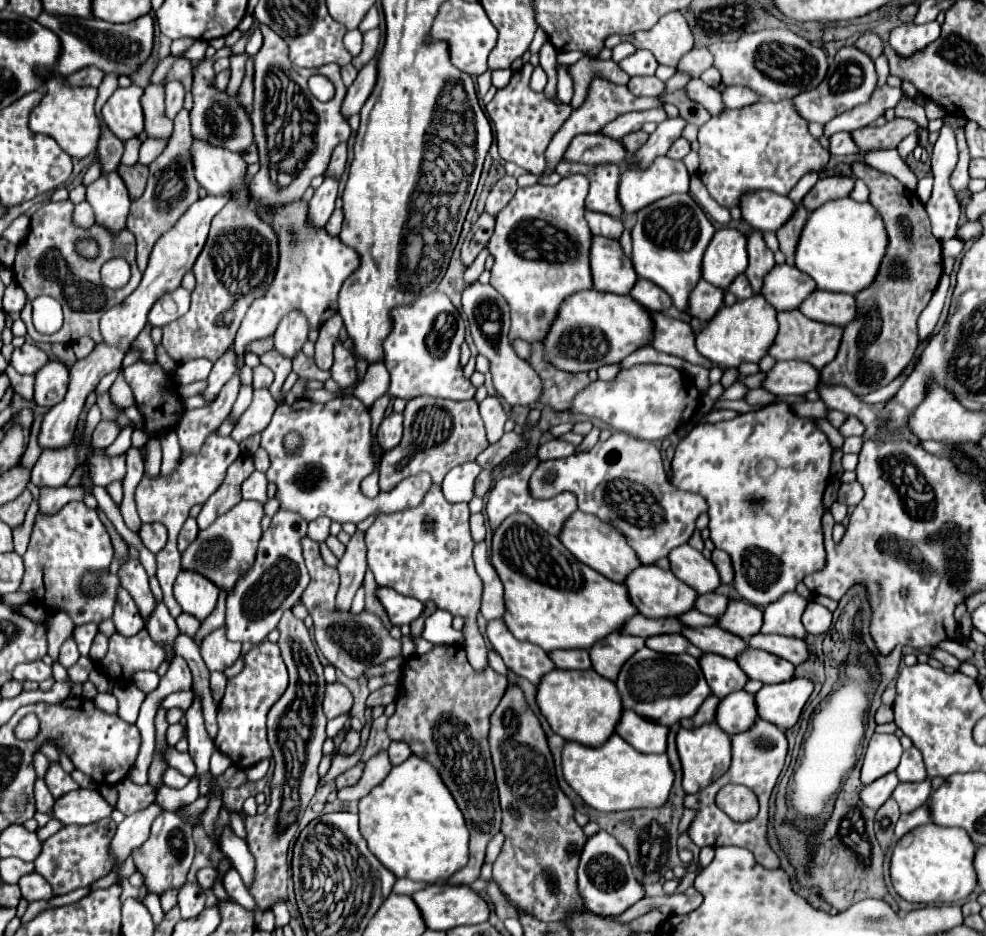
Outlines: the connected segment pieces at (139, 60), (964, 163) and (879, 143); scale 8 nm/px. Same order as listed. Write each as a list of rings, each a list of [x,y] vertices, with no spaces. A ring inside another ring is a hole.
[[[42,13],[38,17],[38,23],[48,27],[50,31],[56,31],[60,39],[60,59],[56,61],[56,67],[62,75],[72,75],[78,69],[84,69],[88,65],[96,65],[102,71],[110,73],[116,71],[120,75],[132,75],[138,65],[142,65],[150,53],[152,53],[152,39],[154,39],[154,21],[150,15],[144,15],[136,19],[136,23],[124,23],[114,25],[100,19],[72,19],[70,15],[48,15]]]
[[[958,129],[956,131],[956,135],[958,135],[958,165],[956,165],[956,169],[952,171],[954,173],[954,177],[952,177],[952,187],[954,187],[954,191],[968,191],[968,181],[970,181],[970,177],[968,177],[968,163],[970,163],[970,155],[968,155],[968,145],[966,145],[966,139],[964,139],[964,133]]]
[[[894,119],[882,127],[864,127],[852,133],[856,145],[862,151],[880,151],[880,149],[896,149],[898,143],[914,133],[918,125],[910,119]]]

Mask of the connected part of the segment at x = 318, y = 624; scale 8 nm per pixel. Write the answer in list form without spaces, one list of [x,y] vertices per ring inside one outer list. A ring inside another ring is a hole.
[[[304,537],[300,543],[302,543],[306,567],[308,567],[308,571],[314,571],[310,585],[302,595],[302,603],[308,607],[308,613],[314,619],[316,643],[318,643],[320,651],[324,653],[324,657],[330,661],[330,665],[340,669],[350,679],[360,679],[360,677],[364,677],[364,671],[368,667],[382,665],[384,661],[398,657],[402,653],[400,641],[390,637],[388,629],[384,627],[384,623],[374,613],[362,611],[358,615],[352,615],[350,611],[344,611],[344,613],[336,611],[336,593],[340,587],[338,571],[328,567],[322,561],[320,547],[316,545],[316,541]]]

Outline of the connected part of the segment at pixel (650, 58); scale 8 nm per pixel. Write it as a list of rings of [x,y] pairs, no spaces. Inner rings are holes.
[[[638,49],[634,55],[626,57],[626,61],[622,61],[620,65],[626,69],[626,73],[630,77],[634,77],[634,75],[654,75],[654,71],[658,67],[654,55],[650,51],[642,51],[642,49]]]

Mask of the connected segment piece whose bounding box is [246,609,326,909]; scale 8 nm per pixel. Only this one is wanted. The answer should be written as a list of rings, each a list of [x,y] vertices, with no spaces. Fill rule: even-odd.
[[[284,611],[278,627],[280,631],[280,651],[284,657],[284,663],[290,673],[290,685],[284,691],[282,699],[270,709],[268,713],[268,741],[272,747],[272,759],[274,759],[274,777],[270,787],[270,803],[264,815],[246,817],[246,831],[248,831],[248,847],[252,855],[256,857],[256,879],[250,889],[250,895],[256,899],[260,909],[270,909],[278,899],[286,899],[286,871],[288,871],[288,845],[298,829],[298,821],[304,815],[306,807],[310,805],[310,799],[314,797],[314,791],[318,787],[318,763],[322,759],[322,745],[326,741],[326,715],[322,713],[322,699],[324,699],[324,667],[316,655],[316,647],[310,639],[310,633],[304,625],[304,621],[296,619],[292,611]]]

